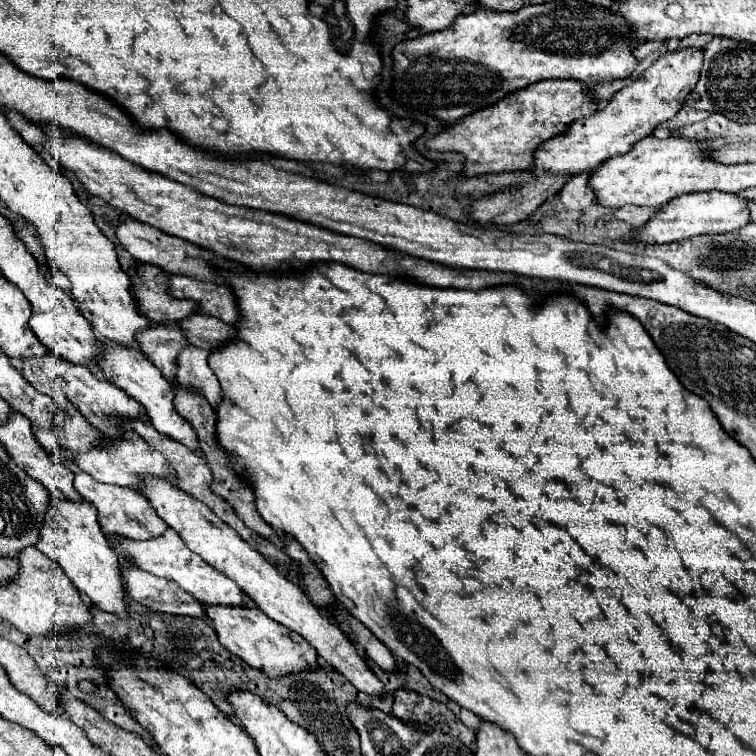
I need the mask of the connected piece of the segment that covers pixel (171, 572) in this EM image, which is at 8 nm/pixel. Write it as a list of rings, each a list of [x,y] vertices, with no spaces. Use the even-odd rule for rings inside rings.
[[[168,529],[162,537],[150,539],[150,541],[126,541],[126,539],[110,539],[110,547],[118,553],[120,561],[124,561],[124,555],[130,555],[138,569],[146,569],[148,573],[154,573],[156,577],[166,577],[170,581],[176,581],[184,591],[188,591],[192,597],[196,597],[202,605],[230,605],[230,607],[252,607],[250,597],[234,583],[230,577],[214,569],[210,563],[202,561],[196,553],[192,553],[186,543],[180,539],[180,535],[174,529]]]

